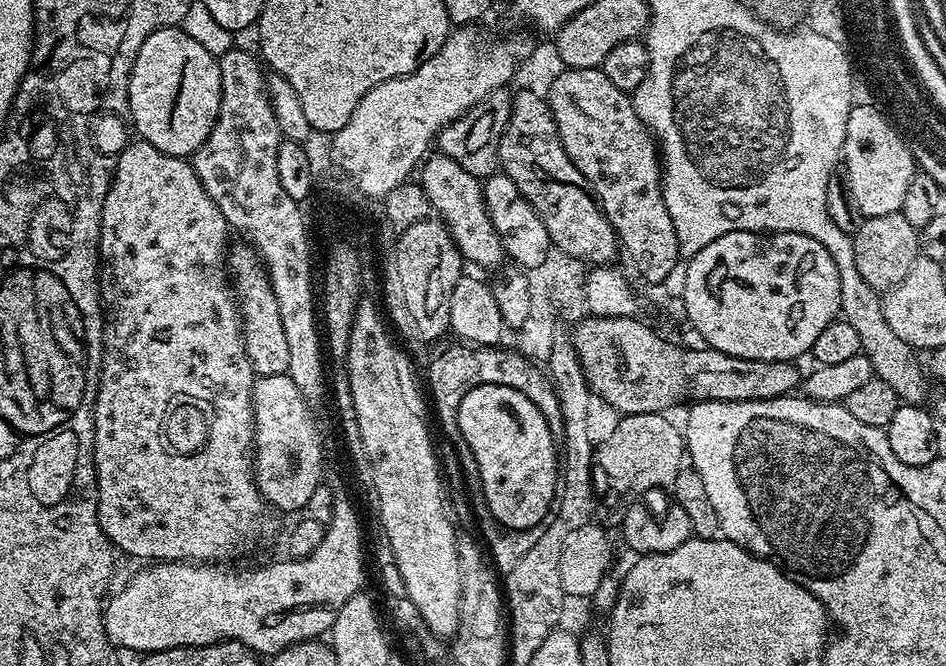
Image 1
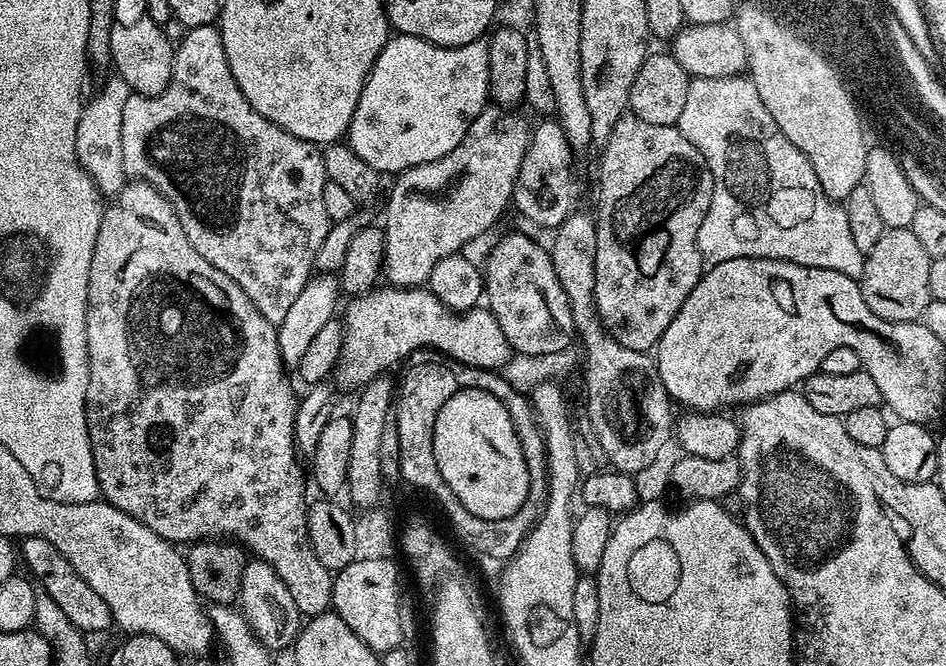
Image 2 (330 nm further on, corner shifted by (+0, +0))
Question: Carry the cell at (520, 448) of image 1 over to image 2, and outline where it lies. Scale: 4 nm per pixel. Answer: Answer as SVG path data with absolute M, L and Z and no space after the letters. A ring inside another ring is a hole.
M460 388L442 406L432 432L437 469L446 486L450 486L450 490L458 496L459 502L470 514L486 520L508 522L515 512L517 515L523 509L531 478L526 458L522 454L522 442L516 433L516 423L512 421L506 406L494 398L494 394L477 388Z

